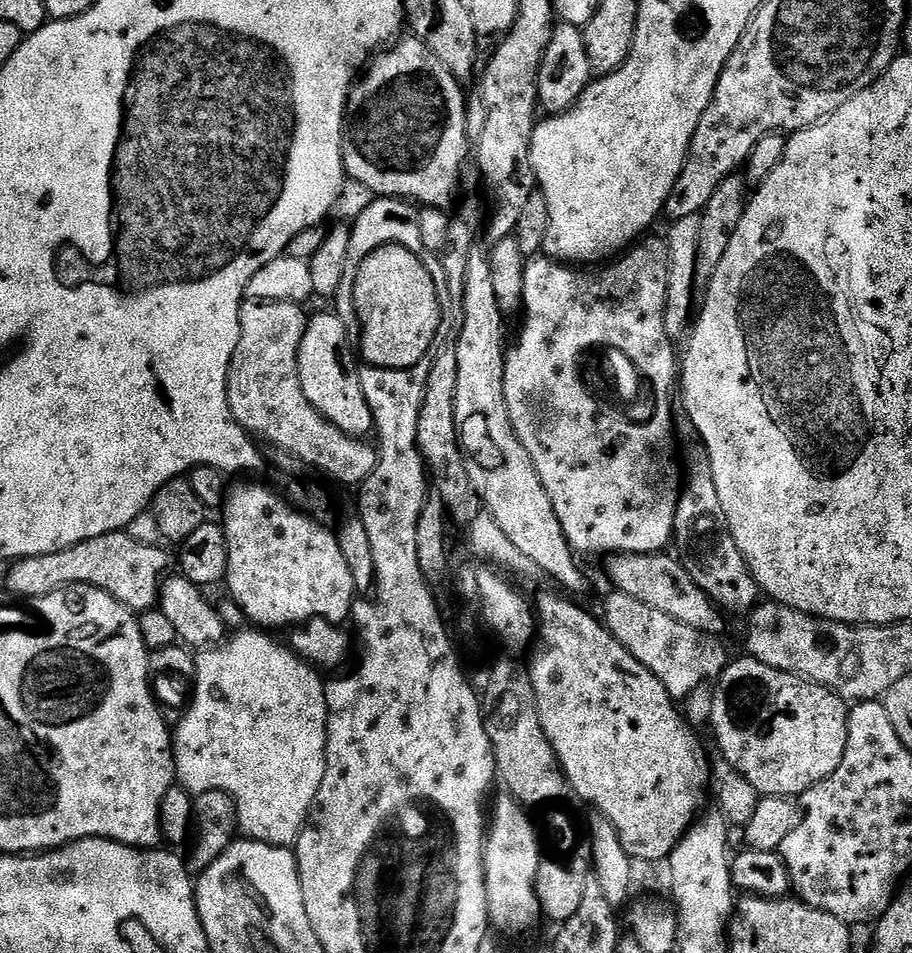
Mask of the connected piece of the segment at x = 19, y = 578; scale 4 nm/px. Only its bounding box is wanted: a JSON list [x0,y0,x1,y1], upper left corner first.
[7,531,169,613]

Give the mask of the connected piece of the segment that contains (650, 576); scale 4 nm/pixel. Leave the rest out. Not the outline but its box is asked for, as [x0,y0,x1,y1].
[607,552,724,634]

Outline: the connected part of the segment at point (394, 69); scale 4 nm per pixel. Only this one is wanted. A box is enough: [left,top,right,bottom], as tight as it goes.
[344,38,466,209]

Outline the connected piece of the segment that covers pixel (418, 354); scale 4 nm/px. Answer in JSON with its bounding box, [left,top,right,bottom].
[350,244,442,370]

